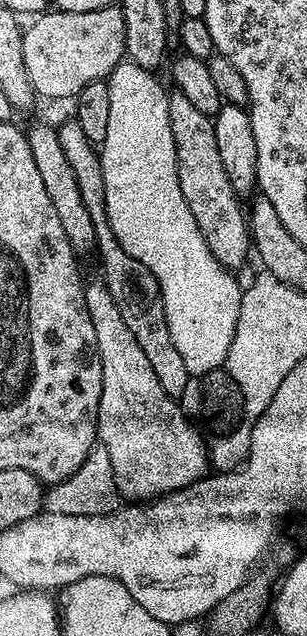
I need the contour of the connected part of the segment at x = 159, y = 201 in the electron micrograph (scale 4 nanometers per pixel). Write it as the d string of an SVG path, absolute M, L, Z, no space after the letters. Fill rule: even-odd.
M119 64L109 74L107 82L110 89L110 115L108 116L107 137L99 145L101 158L101 170L103 171L103 185L105 187L105 202L107 203L108 219L111 223L111 231L115 231L115 239L119 239L119 247L131 255L131 259L139 259L143 267L155 275L155 279L161 288L163 299L163 315L167 319L167 331L171 331L171 343L179 350L179 356L187 366L190 375L204 375L212 369L224 366L227 359L227 351L231 351L231 339L235 339L235 323L239 323L239 303L243 292L242 282L237 282L232 272L219 264L215 255L211 255L211 247L207 247L207 239L203 239L203 231L199 229L199 223L195 223L195 215L191 215L191 207L187 207L187 199L183 199L183 191L179 189L179 175L177 174L177 160L175 159L175 139L171 135L171 115L169 114L169 93L159 82L154 74L149 71L132 71L125 73L126 66Z

